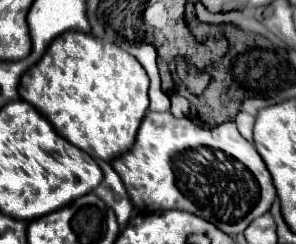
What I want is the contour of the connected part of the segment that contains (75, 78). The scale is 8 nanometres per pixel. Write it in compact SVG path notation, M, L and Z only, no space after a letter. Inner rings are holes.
M75 30L57 36L47 48L45 56L35 66L31 66L19 82L19 96L27 100L31 106L35 106L35 110L39 110L63 138L85 150L89 156L107 162L111 162L113 158L127 152L133 146L139 124L149 106L147 90L147 72L129 52L125 52L113 42L103 42L93 34Z

